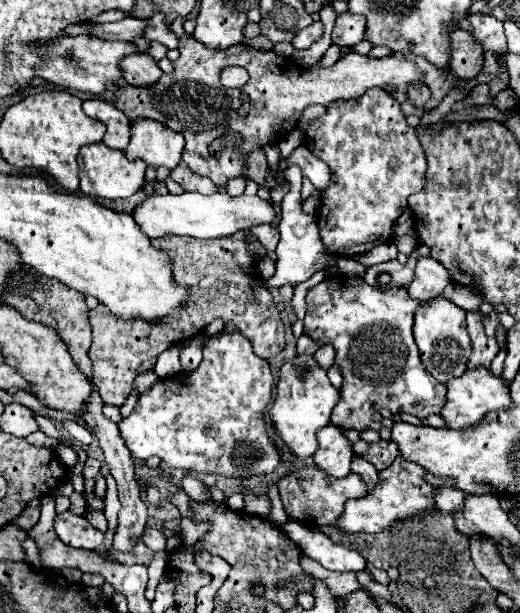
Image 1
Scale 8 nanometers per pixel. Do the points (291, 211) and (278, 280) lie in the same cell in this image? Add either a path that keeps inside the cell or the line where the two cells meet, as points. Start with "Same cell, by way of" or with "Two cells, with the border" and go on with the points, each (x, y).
Same cell, by way of (287, 246)

